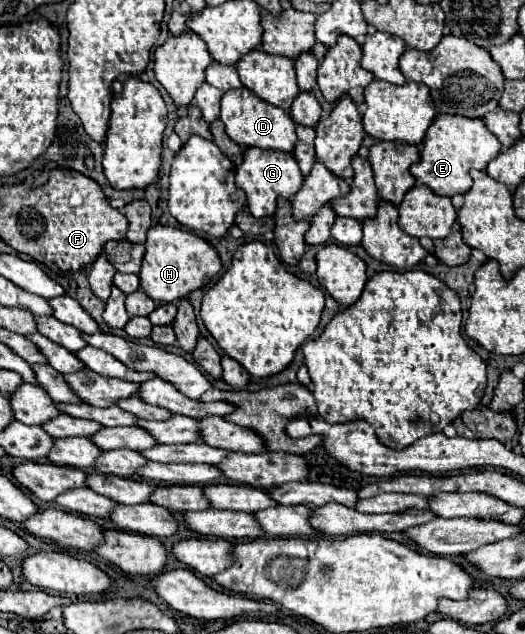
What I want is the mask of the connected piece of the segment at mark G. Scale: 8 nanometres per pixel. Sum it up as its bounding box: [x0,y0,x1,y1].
[237,149,303,217]

